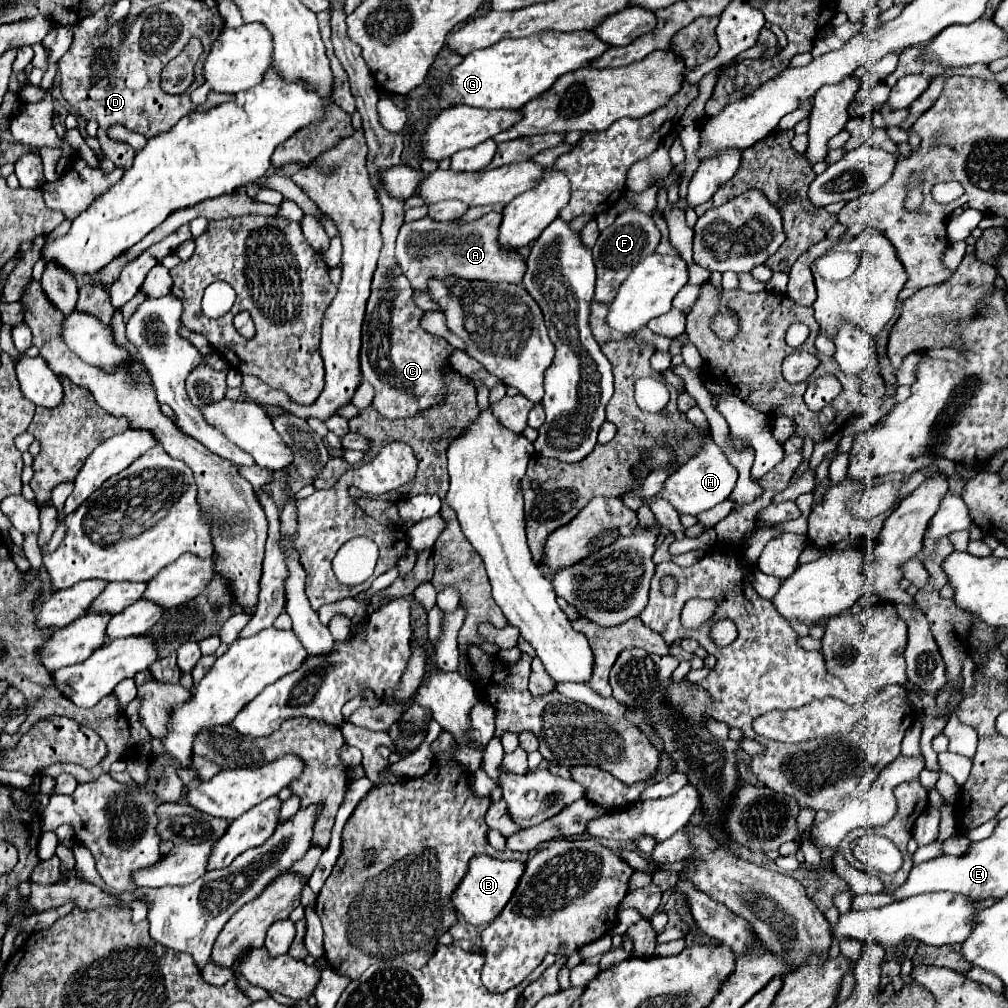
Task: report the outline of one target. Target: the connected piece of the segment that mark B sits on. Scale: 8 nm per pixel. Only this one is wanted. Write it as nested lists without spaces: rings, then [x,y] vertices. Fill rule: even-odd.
[[[474,857],[470,861],[470,871],[464,875],[458,891],[454,893],[456,911],[464,915],[464,919],[472,925],[484,925],[494,921],[500,911],[510,901],[514,889],[518,887],[520,877],[524,875],[526,863],[520,861],[500,861],[494,857]]]

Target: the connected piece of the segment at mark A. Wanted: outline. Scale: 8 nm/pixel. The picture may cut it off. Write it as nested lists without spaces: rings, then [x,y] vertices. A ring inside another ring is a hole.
[[[486,213],[472,223],[458,221],[436,221],[430,217],[404,223],[396,243],[396,259],[402,273],[410,279],[416,291],[426,293],[430,279],[468,279],[468,281],[490,281],[490,283],[520,283],[522,269],[526,269],[524,259],[514,251],[504,251],[498,245],[498,227],[502,223],[500,213]]]

